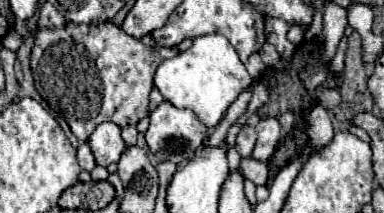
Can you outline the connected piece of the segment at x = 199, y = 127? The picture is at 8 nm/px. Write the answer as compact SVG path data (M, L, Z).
M164 101L160 103L152 115L150 115L150 127L146 131L146 143L150 151L160 159L160 161L172 161L176 165L188 161L194 151L204 143L208 137L208 129L198 121L198 117L190 109L178 109L172 103Z

